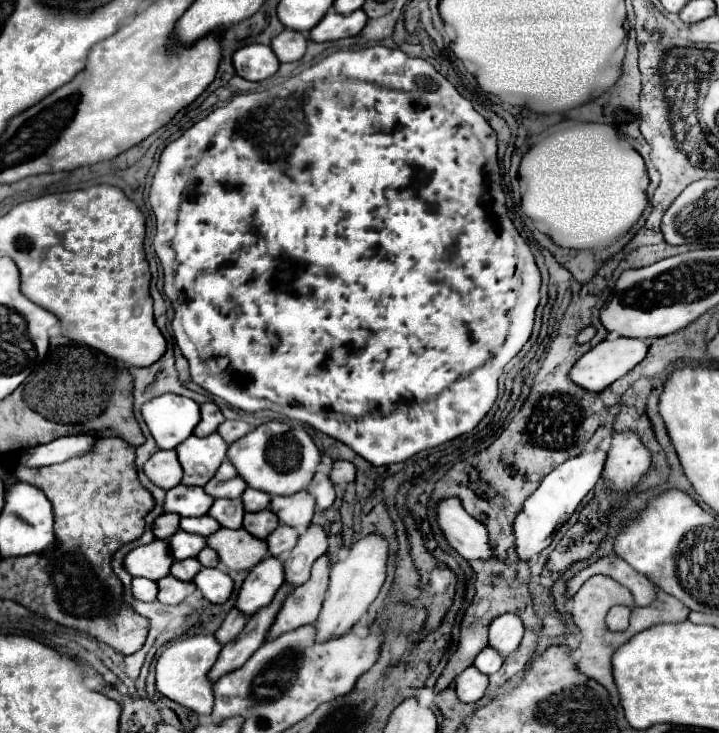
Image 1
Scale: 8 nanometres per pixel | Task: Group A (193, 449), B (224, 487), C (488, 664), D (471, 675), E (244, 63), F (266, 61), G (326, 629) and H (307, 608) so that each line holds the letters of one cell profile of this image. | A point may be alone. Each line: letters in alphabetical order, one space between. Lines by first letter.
A
B
C
D
E F
G
H

